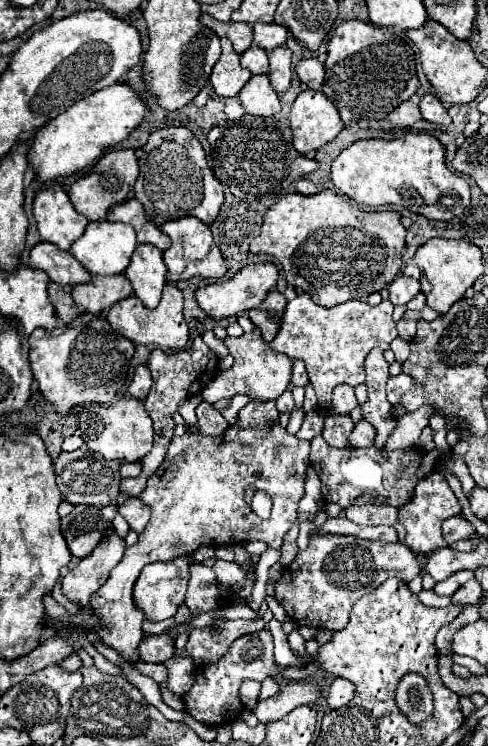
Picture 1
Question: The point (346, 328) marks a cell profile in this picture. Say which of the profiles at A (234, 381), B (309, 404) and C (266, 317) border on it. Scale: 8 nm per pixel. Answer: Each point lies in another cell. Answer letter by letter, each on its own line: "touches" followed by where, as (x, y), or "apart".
A: touches (279, 352)
B: touches (314, 392)
C: touches (280, 323)

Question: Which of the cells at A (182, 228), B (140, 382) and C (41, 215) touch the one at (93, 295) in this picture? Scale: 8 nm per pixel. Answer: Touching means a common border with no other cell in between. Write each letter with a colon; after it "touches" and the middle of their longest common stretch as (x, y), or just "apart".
A: apart
B: apart
C: apart

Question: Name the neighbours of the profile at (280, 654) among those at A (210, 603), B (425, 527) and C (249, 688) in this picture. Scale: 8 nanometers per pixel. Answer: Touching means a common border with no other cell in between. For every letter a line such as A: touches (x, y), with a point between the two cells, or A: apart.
A: apart
B: apart
C: apart

